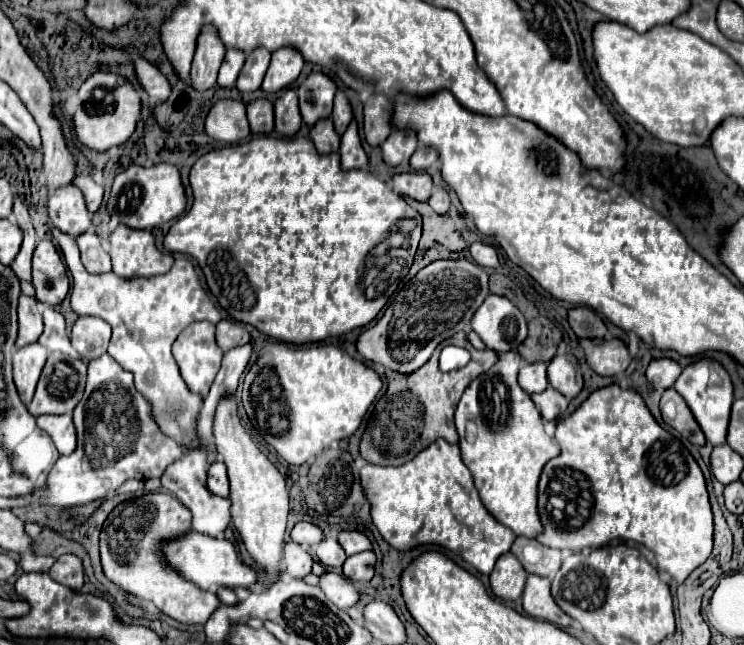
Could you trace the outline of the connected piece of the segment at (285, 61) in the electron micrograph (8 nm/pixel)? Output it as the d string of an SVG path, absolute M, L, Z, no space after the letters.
M287 45L287 47L277 49L271 57L271 65L267 69L261 89L265 93L277 93L277 91L285 89L299 77L303 65L305 65L305 59L303 59L301 51L297 51L295 47Z

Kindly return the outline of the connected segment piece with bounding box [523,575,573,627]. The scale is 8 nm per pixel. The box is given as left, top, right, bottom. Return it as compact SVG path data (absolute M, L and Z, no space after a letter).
M529 575L523 591L523 609L527 615L555 623L559 627L569 627L573 619L561 611L551 597L551 581L545 577Z

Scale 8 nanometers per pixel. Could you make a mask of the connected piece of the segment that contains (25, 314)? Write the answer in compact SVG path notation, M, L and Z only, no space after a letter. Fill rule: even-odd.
M21 295L17 313L19 313L19 337L17 337L15 347L21 349L25 345L35 343L41 337L41 333L43 333L43 319L41 319L37 301L27 297L27 295Z

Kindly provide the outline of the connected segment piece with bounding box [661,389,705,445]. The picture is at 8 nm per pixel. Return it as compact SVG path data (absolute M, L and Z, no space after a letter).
M669 389L663 393L661 415L669 427L679 431L693 445L705 445L705 435L703 435L699 423L695 421L693 413L689 411L689 405L685 403L685 399L681 399L681 395L675 389Z

